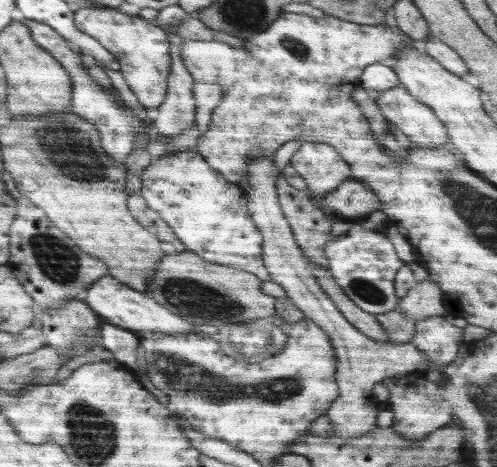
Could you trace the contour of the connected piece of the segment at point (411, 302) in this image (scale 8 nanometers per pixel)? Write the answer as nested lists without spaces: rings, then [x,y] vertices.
[[[430,270],[428,271],[427,278],[418,281],[398,304],[398,308],[402,309],[414,324],[430,316],[445,315],[448,312],[443,292],[440,292],[439,284],[433,279]]]

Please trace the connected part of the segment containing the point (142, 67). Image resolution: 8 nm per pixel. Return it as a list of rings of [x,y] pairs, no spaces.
[[[88,8],[73,12],[74,24],[78,30],[92,35],[120,63],[119,70],[130,90],[147,110],[162,106],[168,88],[168,75],[171,71],[171,53],[168,50],[167,32],[154,22],[115,11],[90,11]]]

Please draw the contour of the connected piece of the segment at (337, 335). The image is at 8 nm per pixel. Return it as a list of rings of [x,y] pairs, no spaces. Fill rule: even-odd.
[[[258,156],[256,159],[250,161],[247,166],[248,180],[252,188],[250,191],[246,192],[248,199],[247,209],[249,214],[252,215],[252,220],[256,223],[256,226],[262,233],[263,263],[270,274],[271,281],[280,284],[280,286],[284,288],[288,295],[288,299],[292,301],[296,308],[301,310],[305,319],[312,320],[316,326],[320,326],[320,328],[326,332],[326,336],[328,336],[328,340],[330,340],[330,344],[332,344],[332,348],[334,348],[335,351],[335,357],[337,358],[335,376],[337,387],[339,388],[338,398],[336,398],[336,400],[331,404],[331,407],[327,410],[327,419],[331,424],[331,428],[335,430],[334,437],[356,439],[358,436],[364,436],[367,431],[370,431],[377,426],[380,400],[373,396],[373,388],[375,385],[384,380],[384,378],[402,376],[414,372],[423,373],[423,371],[426,370],[426,367],[428,367],[429,360],[422,351],[416,350],[414,344],[380,344],[380,342],[375,342],[372,338],[358,332],[356,327],[352,326],[350,322],[347,322],[344,319],[344,316],[342,316],[338,308],[336,308],[334,301],[322,290],[316,277],[313,275],[313,268],[310,266],[310,263],[295,241],[293,230],[282,212],[277,197],[276,181],[282,170],[274,167],[272,159],[273,156]]]

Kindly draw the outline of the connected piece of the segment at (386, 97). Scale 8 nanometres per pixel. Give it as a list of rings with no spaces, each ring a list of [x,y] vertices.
[[[389,88],[375,101],[384,118],[406,134],[413,146],[438,148],[450,144],[444,123],[406,89]]]

